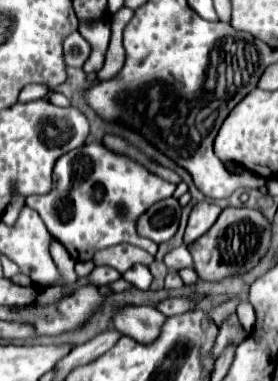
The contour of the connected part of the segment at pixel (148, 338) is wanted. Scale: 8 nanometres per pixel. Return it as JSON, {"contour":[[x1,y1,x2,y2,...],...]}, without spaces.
{"contour":[[124,306,114,312,112,324,124,336,134,338,136,342,148,344,156,340,160,334,160,326,164,324,166,316,156,312,152,306]]}

